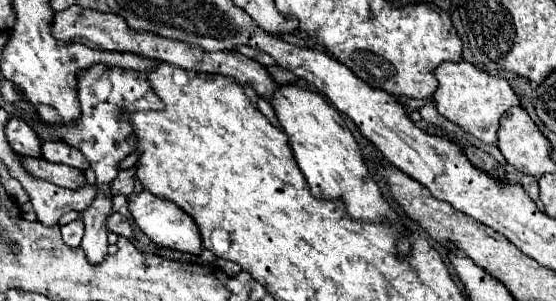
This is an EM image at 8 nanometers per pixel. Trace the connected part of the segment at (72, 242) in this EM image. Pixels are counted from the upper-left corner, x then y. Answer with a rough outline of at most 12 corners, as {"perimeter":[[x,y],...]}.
{"perimeter":[[77,219],[61,227],[63,241],[79,247],[83,239],[83,221]]}

